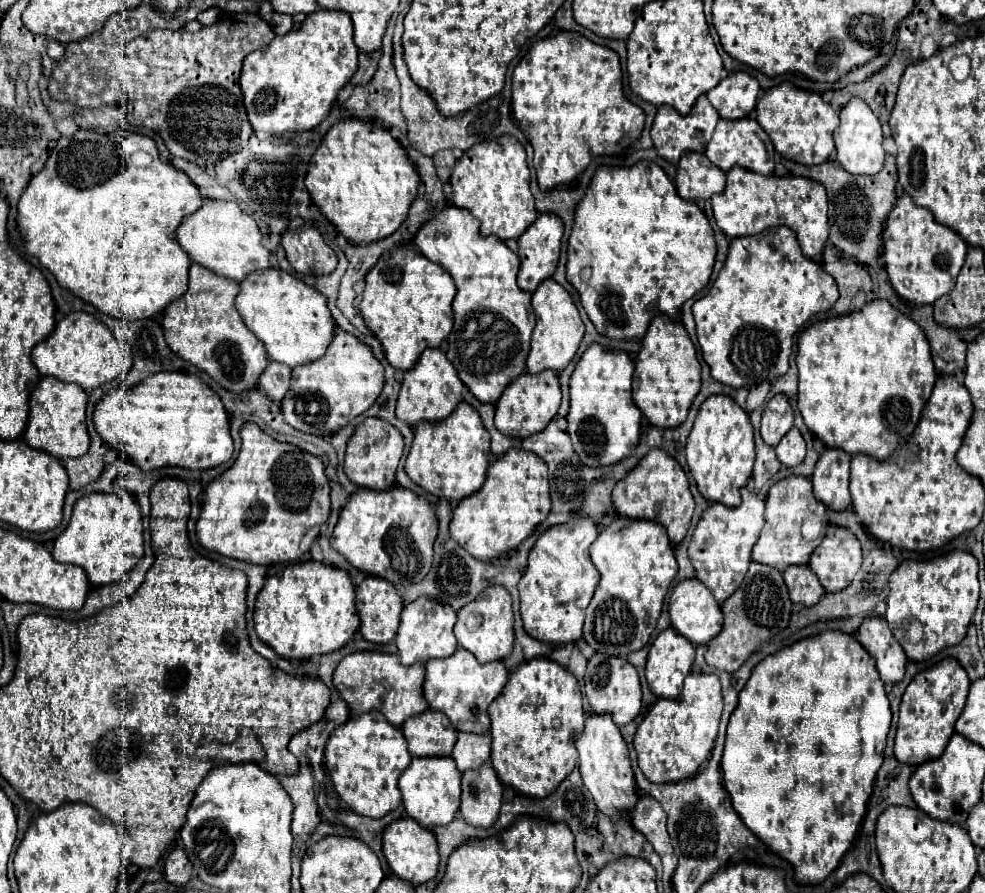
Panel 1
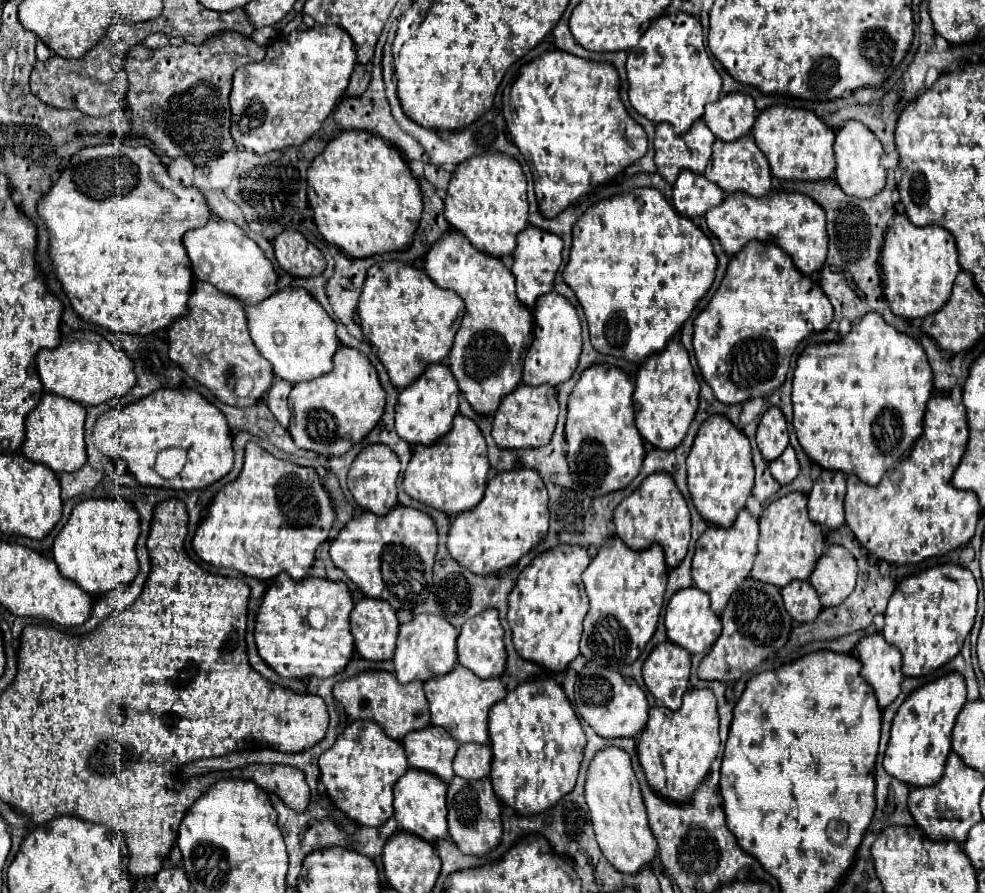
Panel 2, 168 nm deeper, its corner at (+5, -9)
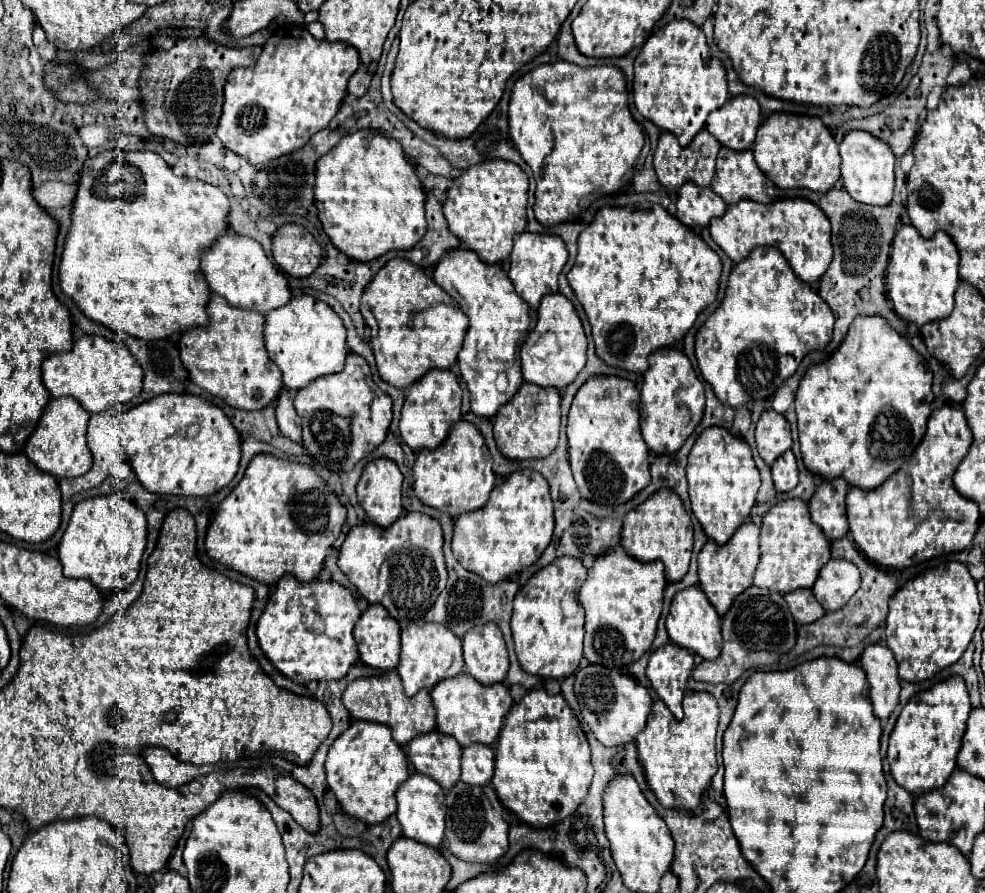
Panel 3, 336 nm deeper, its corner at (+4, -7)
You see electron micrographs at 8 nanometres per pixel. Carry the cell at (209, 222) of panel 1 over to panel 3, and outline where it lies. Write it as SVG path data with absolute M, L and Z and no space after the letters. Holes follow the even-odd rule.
M227 229L225 235L215 241L215 245L207 247L201 253L201 271L211 291L219 293L231 305L241 309L267 313L271 309L283 307L291 299L285 275L275 265L271 265L263 247L251 237L231 233L231 229Z

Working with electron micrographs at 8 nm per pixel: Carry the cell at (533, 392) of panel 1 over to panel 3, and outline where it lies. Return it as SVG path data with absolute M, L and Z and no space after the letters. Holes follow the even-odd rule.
M523 383L519 393L499 409L495 415L495 441L499 451L509 459L533 459L533 457L547 457L559 439L559 411L561 395L557 389L539 389L539 385Z

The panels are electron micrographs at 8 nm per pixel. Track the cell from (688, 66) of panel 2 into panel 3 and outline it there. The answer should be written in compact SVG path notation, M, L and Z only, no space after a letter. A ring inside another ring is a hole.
M687 19L671 21L665 27L657 29L647 39L641 53L635 59L633 99L635 99L635 107L639 109L639 113L645 119L649 119L651 123L655 123L659 129L673 133L681 147L687 147L691 143L691 137L695 137L705 127L707 115L727 101L725 69L723 69L721 61L711 55L707 41L705 41L705 33L701 27L697 27L695 23L691 23Z

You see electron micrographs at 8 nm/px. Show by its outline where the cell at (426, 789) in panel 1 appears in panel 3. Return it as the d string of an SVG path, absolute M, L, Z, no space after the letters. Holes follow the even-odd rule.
M421 773L409 775L409 779L403 785L399 785L399 789L397 789L397 803L399 803L397 819L403 827L403 835L419 841L423 845L439 847L445 837L445 805L443 805L443 801L445 801L445 791L431 777L425 777Z

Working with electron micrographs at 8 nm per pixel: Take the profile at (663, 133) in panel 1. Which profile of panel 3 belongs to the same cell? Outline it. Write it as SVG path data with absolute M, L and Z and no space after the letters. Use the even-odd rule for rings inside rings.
M703 129L703 133L697 133L691 141L691 145L687 147L681 147L675 139L673 133L661 133L659 135L659 143L657 143L657 149L655 149L655 155L653 155L653 165L655 165L655 173L657 173L657 179L659 183L667 189L667 191L677 191L683 183L687 181L693 181L697 185L709 185L711 183L711 177L713 177L713 171L715 171L715 157L719 153L719 141L715 141L715 137L711 137L711 133L707 133Z

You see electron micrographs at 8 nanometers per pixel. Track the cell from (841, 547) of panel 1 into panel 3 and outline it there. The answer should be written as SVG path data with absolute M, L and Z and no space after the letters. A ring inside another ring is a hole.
M831 559L821 569L813 593L825 611L841 609L859 589L859 569L851 561Z

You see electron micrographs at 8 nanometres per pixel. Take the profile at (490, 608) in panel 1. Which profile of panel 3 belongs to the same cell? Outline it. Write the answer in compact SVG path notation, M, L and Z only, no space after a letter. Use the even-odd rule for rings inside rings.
M495 623L469 629L463 637L465 671L483 685L499 683L507 677L509 657L503 633Z

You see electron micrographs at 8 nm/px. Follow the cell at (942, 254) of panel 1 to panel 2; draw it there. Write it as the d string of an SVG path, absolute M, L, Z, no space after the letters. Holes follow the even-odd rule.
M896 215L888 227L880 263L884 271L884 297L888 299L892 313L904 319L924 319L930 313L936 313L938 307L948 303L946 299L952 295L952 283L960 273L952 233L938 225L918 229L906 215Z

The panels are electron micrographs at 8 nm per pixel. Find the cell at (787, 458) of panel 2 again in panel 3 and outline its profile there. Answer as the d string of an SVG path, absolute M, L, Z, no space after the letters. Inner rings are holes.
M793 451L783 453L783 457L771 465L771 473L777 491L791 491L797 485L797 463Z

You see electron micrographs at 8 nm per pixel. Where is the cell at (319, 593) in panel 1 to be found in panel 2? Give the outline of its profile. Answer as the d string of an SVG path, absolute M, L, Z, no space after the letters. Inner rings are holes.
M278 575L268 587L264 601L256 615L254 639L258 655L280 677L332 677L346 669L354 653L354 639L350 633L350 611L354 601L346 583L328 579L302 579L294 581L290 575ZM312 607L324 609L328 621L322 629L312 629L306 621Z

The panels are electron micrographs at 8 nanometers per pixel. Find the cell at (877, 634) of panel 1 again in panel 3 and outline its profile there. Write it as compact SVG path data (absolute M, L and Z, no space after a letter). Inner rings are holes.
M881 643L867 645L859 665L865 669L869 685L871 685L871 703L873 713L885 721L895 705L899 703L899 677L897 677L897 661L889 647Z

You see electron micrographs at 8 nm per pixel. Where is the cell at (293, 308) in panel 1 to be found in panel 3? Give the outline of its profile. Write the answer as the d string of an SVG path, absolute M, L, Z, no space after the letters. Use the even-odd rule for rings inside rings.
M313 295L291 297L287 305L267 313L263 333L269 359L281 369L283 385L291 391L309 385L317 377L339 373L349 353L345 343L345 327L339 315Z

